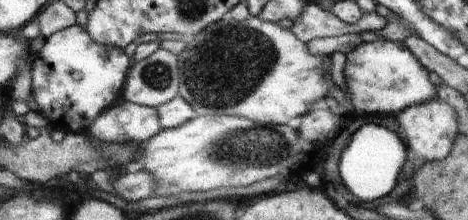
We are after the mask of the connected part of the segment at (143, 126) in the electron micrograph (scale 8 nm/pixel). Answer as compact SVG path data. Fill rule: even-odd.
M123 100L98 116L86 136L95 137L101 143L140 145L161 130L156 108Z

